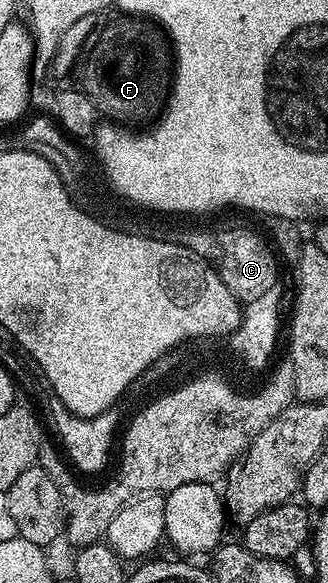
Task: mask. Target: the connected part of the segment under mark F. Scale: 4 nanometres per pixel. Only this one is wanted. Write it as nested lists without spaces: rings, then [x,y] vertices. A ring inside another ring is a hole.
[[[134,16],[120,20],[124,21],[110,22],[92,45],[85,47],[76,65],[76,77],[80,80],[79,88],[91,97],[103,116],[104,113],[108,116],[105,118],[140,127],[143,121],[155,122],[167,106],[174,76],[174,54],[159,24]]]

